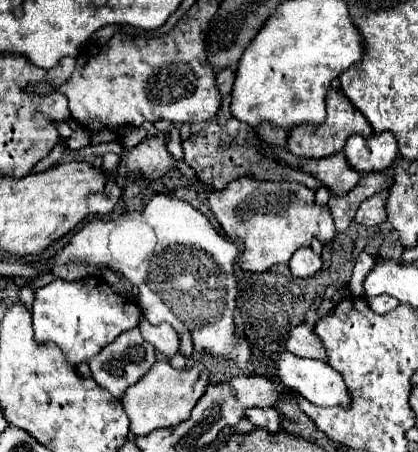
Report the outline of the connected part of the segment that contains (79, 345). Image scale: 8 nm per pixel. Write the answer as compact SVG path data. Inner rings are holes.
M96 275L66 281L66 279L54 279L46 287L38 289L34 295L34 307L32 307L32 319L34 319L34 331L36 331L36 343L46 345L54 343L58 345L68 363L76 367L76 373L84 379L90 379L88 361L104 349L104 345L112 343L120 333L132 329L138 325L142 313L136 305L132 305L126 297L112 291L112 287Z

